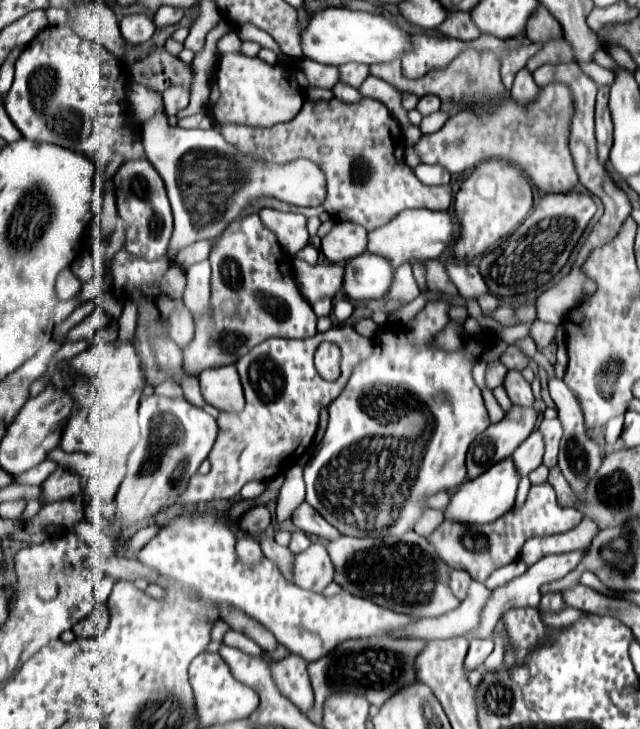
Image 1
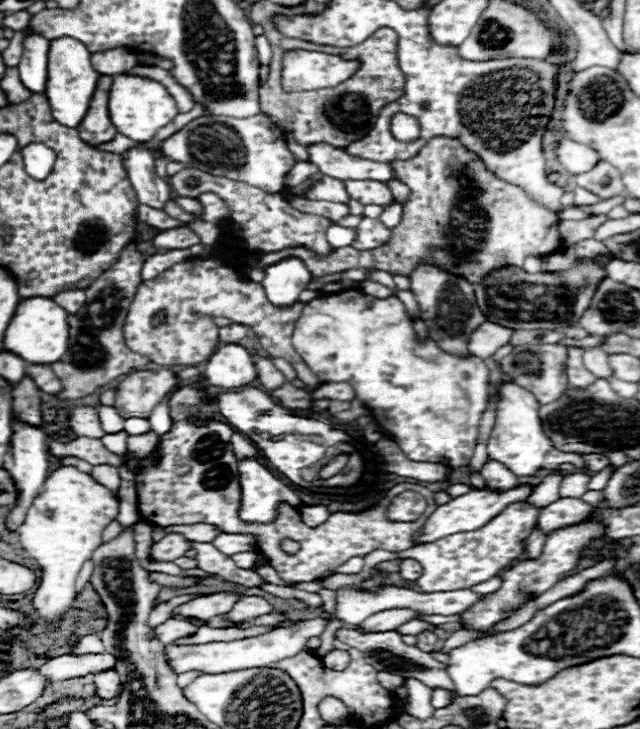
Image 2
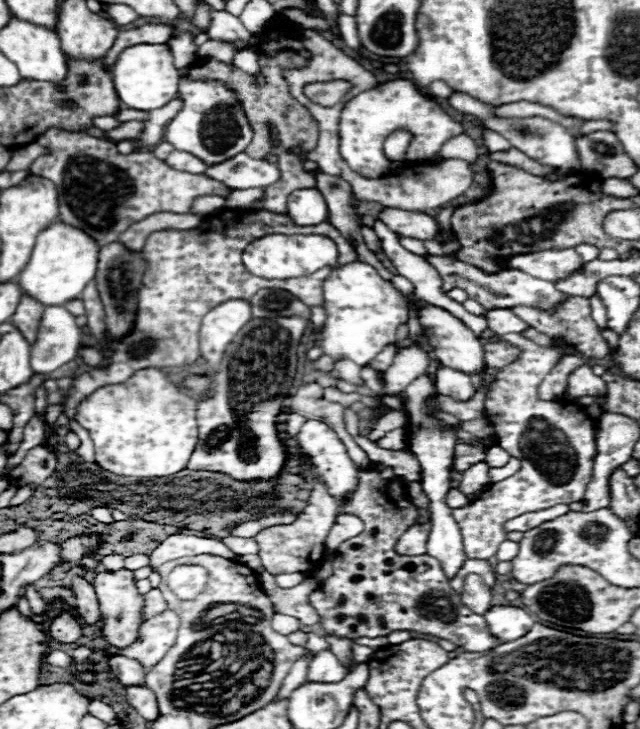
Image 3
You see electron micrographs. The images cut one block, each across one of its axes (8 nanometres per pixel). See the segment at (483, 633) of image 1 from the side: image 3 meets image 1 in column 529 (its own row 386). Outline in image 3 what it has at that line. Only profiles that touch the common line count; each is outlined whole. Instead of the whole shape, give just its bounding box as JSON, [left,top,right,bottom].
[568,366,606,398]

